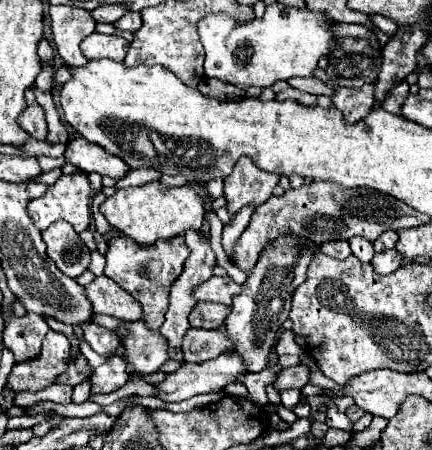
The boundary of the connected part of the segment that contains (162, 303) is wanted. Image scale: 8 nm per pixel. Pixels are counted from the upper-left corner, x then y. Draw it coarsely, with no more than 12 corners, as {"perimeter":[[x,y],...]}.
{"perimeter":[[183,236],[107,240],[105,276],[159,330],[189,252]]}

